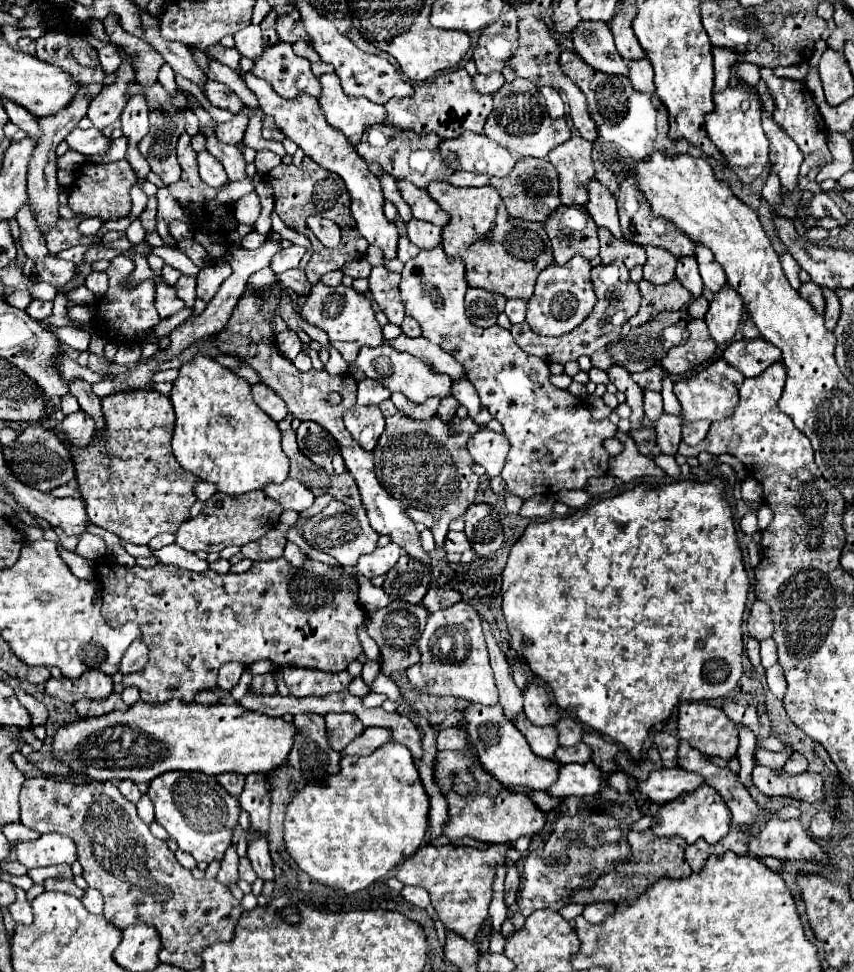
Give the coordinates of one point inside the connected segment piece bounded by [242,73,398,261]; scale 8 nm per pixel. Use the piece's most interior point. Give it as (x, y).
(301, 119)

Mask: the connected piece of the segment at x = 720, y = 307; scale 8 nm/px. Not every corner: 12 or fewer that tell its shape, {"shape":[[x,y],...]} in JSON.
{"shape":[[734,289],[714,297],[704,321],[718,345],[728,345],[744,315]]}

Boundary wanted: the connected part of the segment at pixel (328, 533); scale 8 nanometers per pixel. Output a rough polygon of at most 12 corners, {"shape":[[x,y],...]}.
{"shape":[[332,501],[304,525],[310,547],[354,567],[376,549],[364,507]]}

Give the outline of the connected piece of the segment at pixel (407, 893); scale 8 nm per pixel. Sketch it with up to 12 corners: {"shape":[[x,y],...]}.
{"shape":[[404,887],[402,897],[412,905],[430,905],[430,895],[422,887]]}

